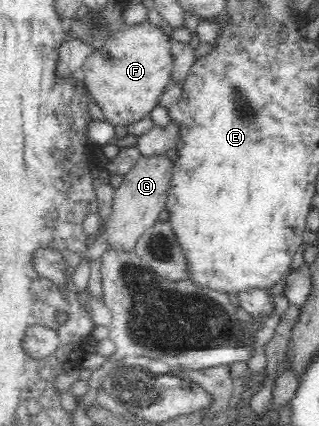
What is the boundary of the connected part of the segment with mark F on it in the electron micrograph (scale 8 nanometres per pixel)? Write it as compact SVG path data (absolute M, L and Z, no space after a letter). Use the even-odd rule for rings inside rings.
M149 21L122 27L115 35L105 41L105 44L91 51L82 64L79 75L82 76L88 94L91 94L94 102L104 114L105 120L116 127L118 125L129 126L133 122L147 116L159 102L162 92L165 92L171 81L171 69L173 58L171 57L170 34L167 35L159 25L153 25Z

